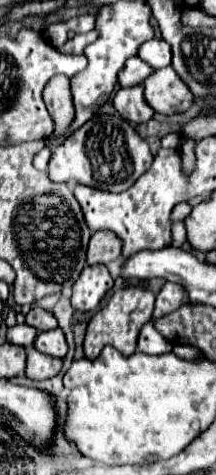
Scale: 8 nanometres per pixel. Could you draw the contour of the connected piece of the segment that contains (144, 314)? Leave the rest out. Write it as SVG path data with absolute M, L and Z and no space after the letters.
M125 287L125 289L115 291L111 295L109 303L101 311L97 311L95 317L87 325L87 335L85 335L85 343L83 343L85 357L87 359L99 357L99 353L101 353L101 349L105 345L113 345L123 355L135 353L135 349L137 349L137 335L139 335L143 323L147 323L151 319L153 305L155 305L155 295L149 289Z

